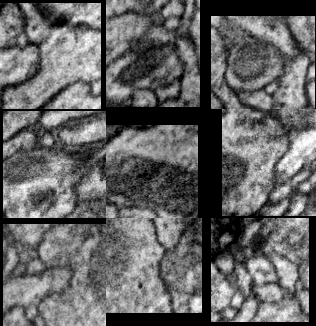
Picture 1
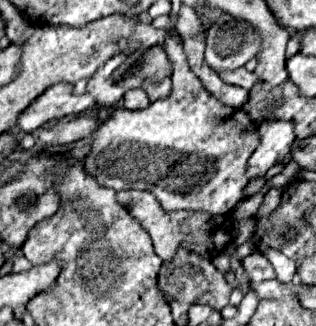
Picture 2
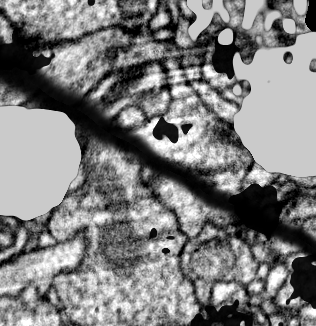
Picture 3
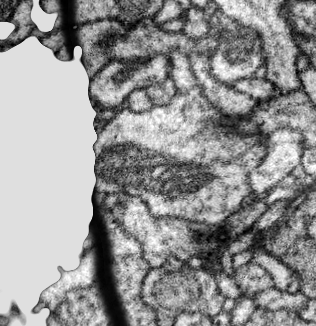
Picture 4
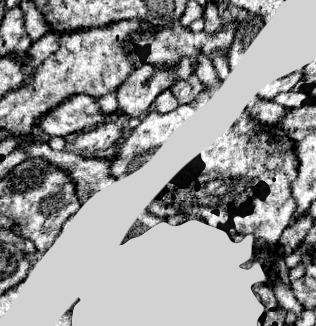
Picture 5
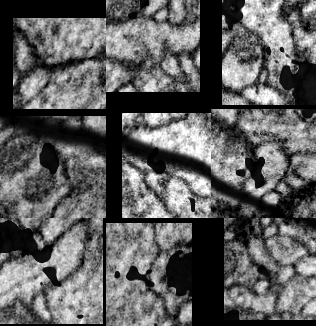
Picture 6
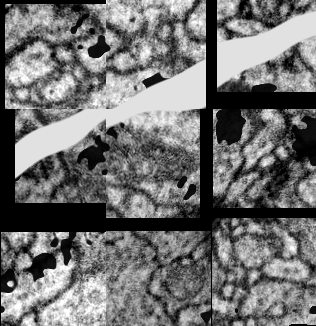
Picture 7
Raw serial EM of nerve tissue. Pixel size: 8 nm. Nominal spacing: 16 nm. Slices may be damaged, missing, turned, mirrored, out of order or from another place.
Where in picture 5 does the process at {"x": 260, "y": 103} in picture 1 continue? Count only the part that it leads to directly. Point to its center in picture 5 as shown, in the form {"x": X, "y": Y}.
{"x": 294, "y": 99}

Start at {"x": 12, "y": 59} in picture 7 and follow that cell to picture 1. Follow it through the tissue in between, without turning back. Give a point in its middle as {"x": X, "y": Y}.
{"x": 75, "y": 101}

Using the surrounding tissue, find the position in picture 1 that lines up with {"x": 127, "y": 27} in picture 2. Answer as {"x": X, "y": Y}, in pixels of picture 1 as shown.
{"x": 139, "y": 26}

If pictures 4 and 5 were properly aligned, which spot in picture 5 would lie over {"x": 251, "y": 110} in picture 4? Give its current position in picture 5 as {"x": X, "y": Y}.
{"x": 285, "y": 118}

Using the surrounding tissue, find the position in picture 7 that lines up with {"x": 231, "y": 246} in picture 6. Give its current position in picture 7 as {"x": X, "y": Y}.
{"x": 201, "y": 265}

